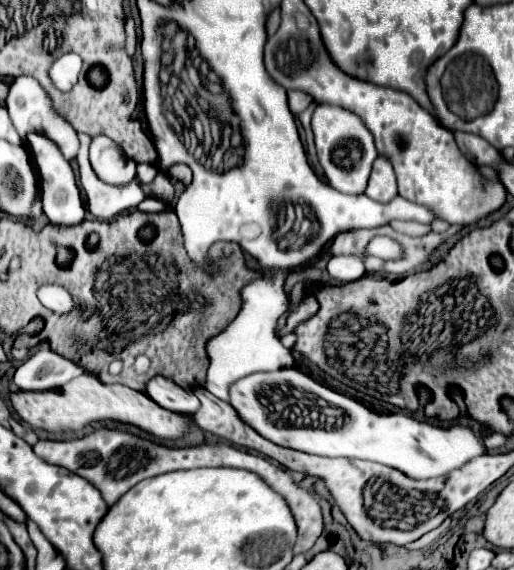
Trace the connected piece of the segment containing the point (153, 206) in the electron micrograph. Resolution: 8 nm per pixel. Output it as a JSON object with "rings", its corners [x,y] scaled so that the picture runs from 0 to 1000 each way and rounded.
{"rings":[[[286,346],[286,349],[278,349],[278,353],[270,356],[267,367],[286,370],[286,374],[305,374],[305,370],[321,370],[325,363],[321,363],[317,353],[309,353],[309,349],[302,349],[302,346]]]}

